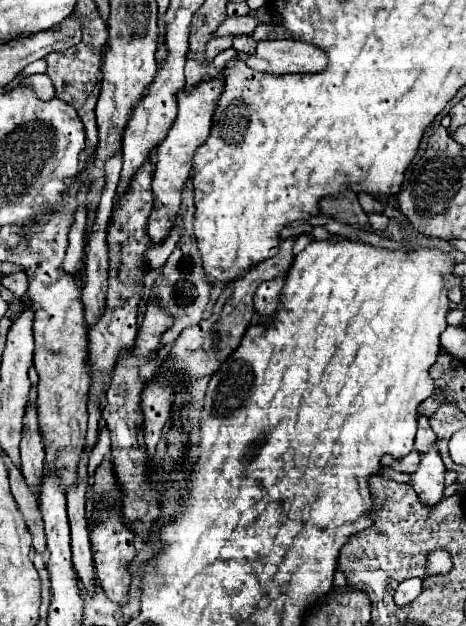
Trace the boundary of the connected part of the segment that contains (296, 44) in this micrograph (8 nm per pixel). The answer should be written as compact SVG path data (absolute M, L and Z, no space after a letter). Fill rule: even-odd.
M301 40L257 42L257 54L237 54L253 70L267 74L317 74L327 70L327 54Z

